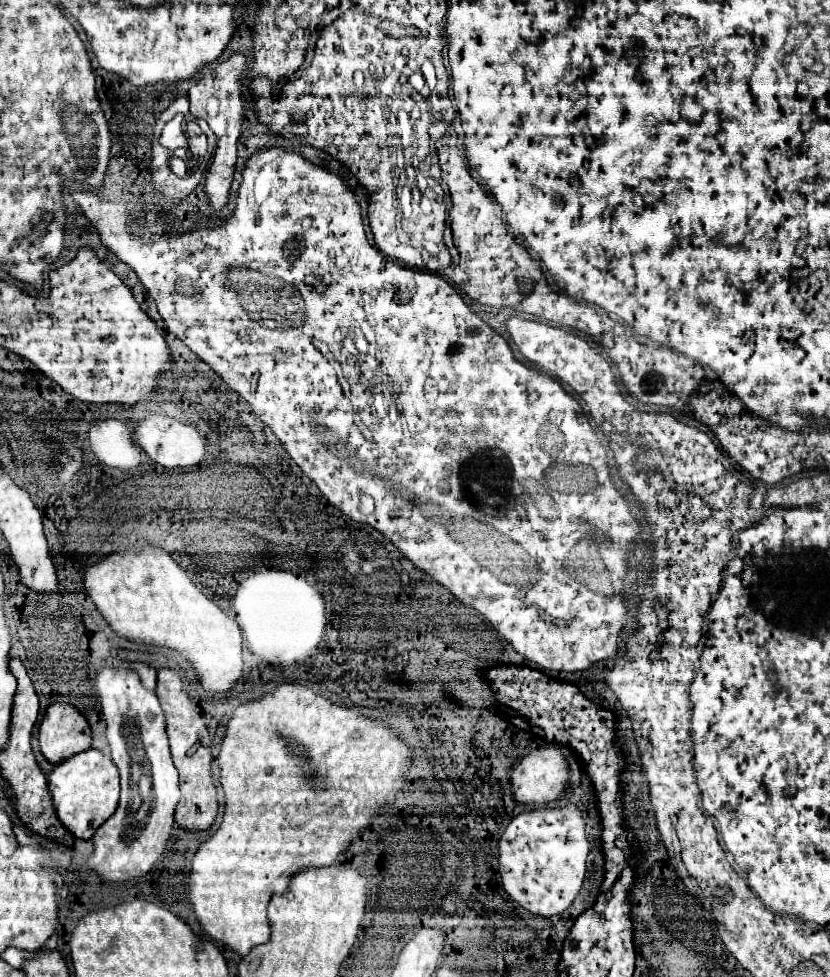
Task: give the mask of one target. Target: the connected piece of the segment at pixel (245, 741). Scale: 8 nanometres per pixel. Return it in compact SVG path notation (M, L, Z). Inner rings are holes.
M282 684L272 694L266 694L264 698L260 698L256 702L242 704L242 706L238 706L234 710L234 716L228 722L228 730L226 730L226 738L222 742L222 750L220 750L218 762L220 762L220 784L224 788L224 800L226 800L224 820L222 820L222 826L218 828L218 832L210 840L206 840L200 846L200 850L194 854L194 858L192 858L190 902L194 906L194 912L196 912L198 920L200 920L200 926L204 928L204 932L210 938L224 942L226 946L230 946L238 954L248 954L252 946L264 944L270 938L270 924L268 924L268 918L266 918L266 906L268 906L272 894L288 890L290 876L294 876L296 872L302 872L308 866L320 868L320 866L334 864L336 858L352 844L352 840L358 838L360 830L370 826L370 822L380 816L382 804L392 804L396 800L398 792L406 786L406 780L404 780L402 774L406 774L410 770L414 758L412 758L410 746L402 738L398 738L398 734L392 728L386 728L382 722L368 720L362 714L358 714L354 708L336 706L336 704L332 704L330 700L318 696L316 692L312 692L306 686ZM286 740L296 740L298 744L302 744L304 752L308 754L308 758L300 758L296 754L290 754L286 750ZM308 770L316 772L316 778L306 778L304 772L308 772Z

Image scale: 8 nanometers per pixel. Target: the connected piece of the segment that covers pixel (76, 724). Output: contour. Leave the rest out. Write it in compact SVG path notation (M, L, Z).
M50 704L38 726L38 748L50 764L88 750L92 732L86 718L70 704Z

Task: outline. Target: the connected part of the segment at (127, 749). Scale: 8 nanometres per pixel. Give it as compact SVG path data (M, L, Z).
M100 668L94 684L96 684L102 712L104 712L104 718L108 724L106 738L108 738L108 744L112 750L112 762L116 764L118 774L120 774L122 792L120 792L120 804L118 804L114 816L108 818L92 836L94 854L88 860L88 868L94 870L106 884L128 882L132 878L144 876L154 866L154 862L162 856L162 852L166 850L166 844L170 840L172 826L174 826L174 810L180 800L178 770L172 764L172 754L170 754L168 738L166 738L164 712L160 708L158 696L154 692L148 692L134 672L122 670L122 668L110 668L110 670Z

